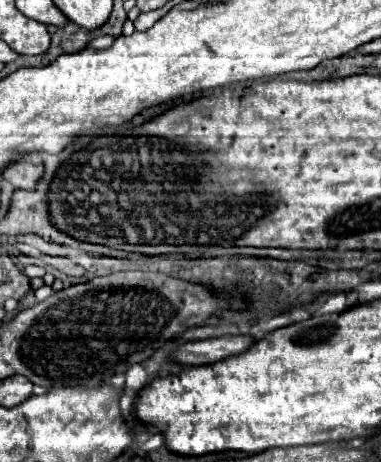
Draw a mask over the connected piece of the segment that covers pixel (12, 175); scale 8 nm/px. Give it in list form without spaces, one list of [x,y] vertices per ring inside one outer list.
[[[26,155],[26,159],[18,159],[18,163],[10,163],[2,177],[10,181],[16,189],[34,189],[34,185],[42,177],[42,159],[38,155]]]

